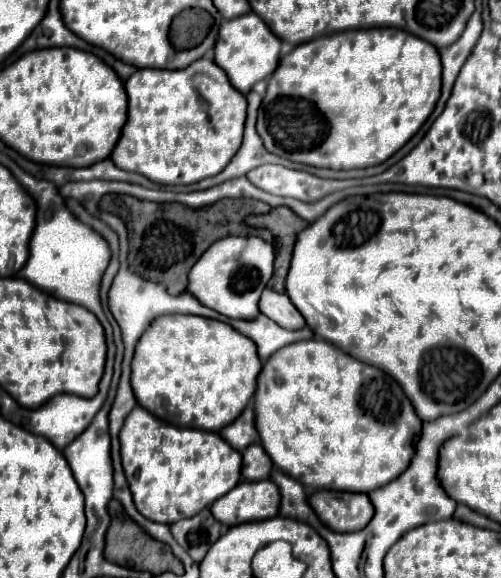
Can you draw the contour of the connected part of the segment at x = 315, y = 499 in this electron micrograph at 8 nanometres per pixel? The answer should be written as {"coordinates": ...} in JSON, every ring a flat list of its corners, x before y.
{"coordinates":[[316,491,308,499,320,521,334,531,350,533,364,529,374,515,368,495,348,491]]}

